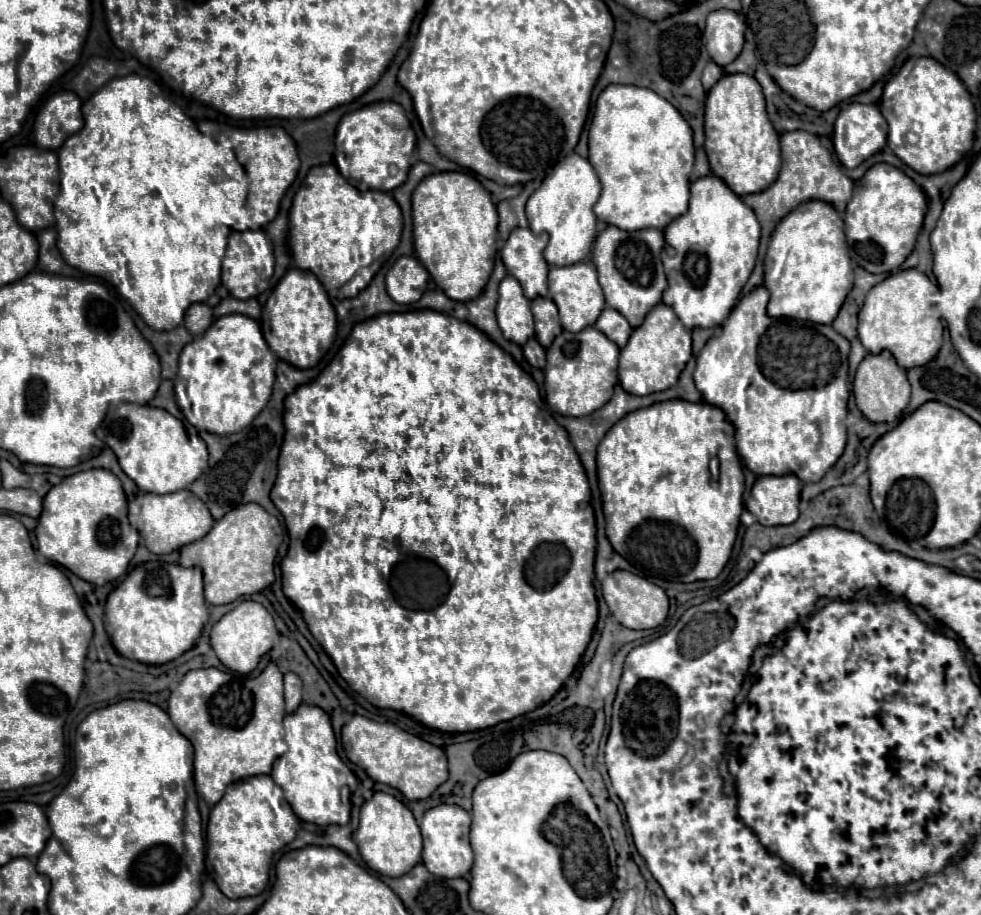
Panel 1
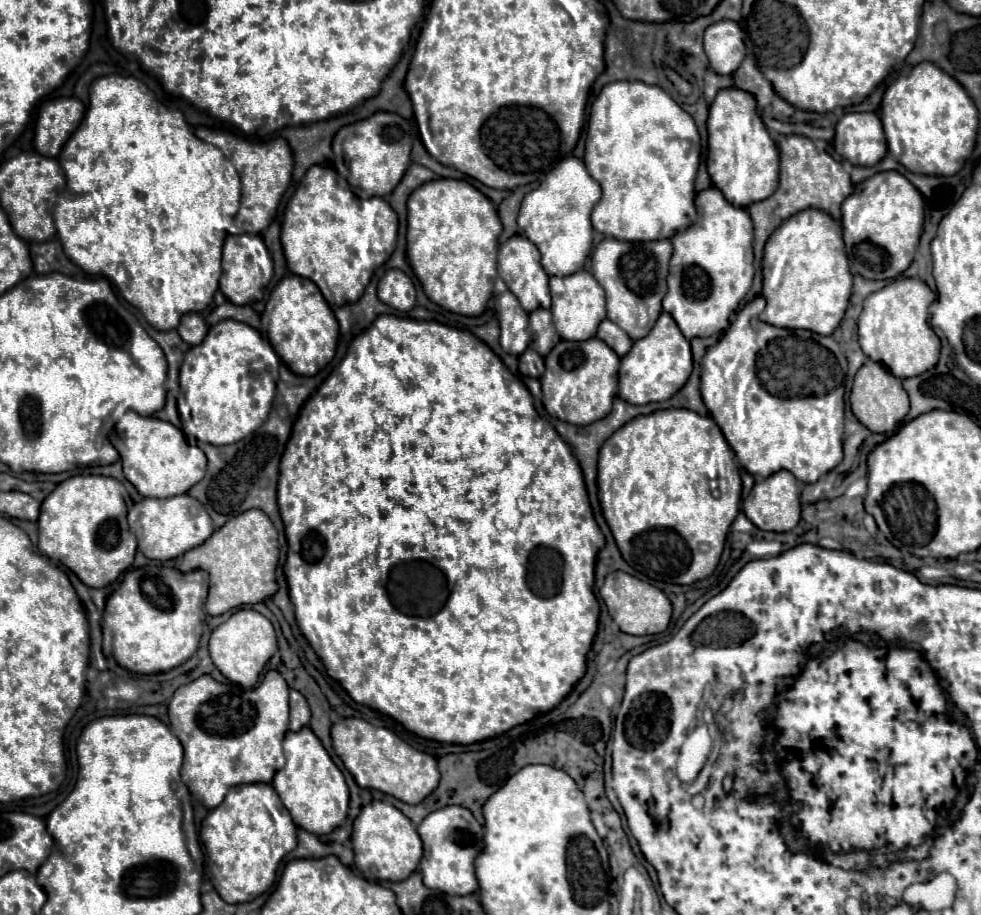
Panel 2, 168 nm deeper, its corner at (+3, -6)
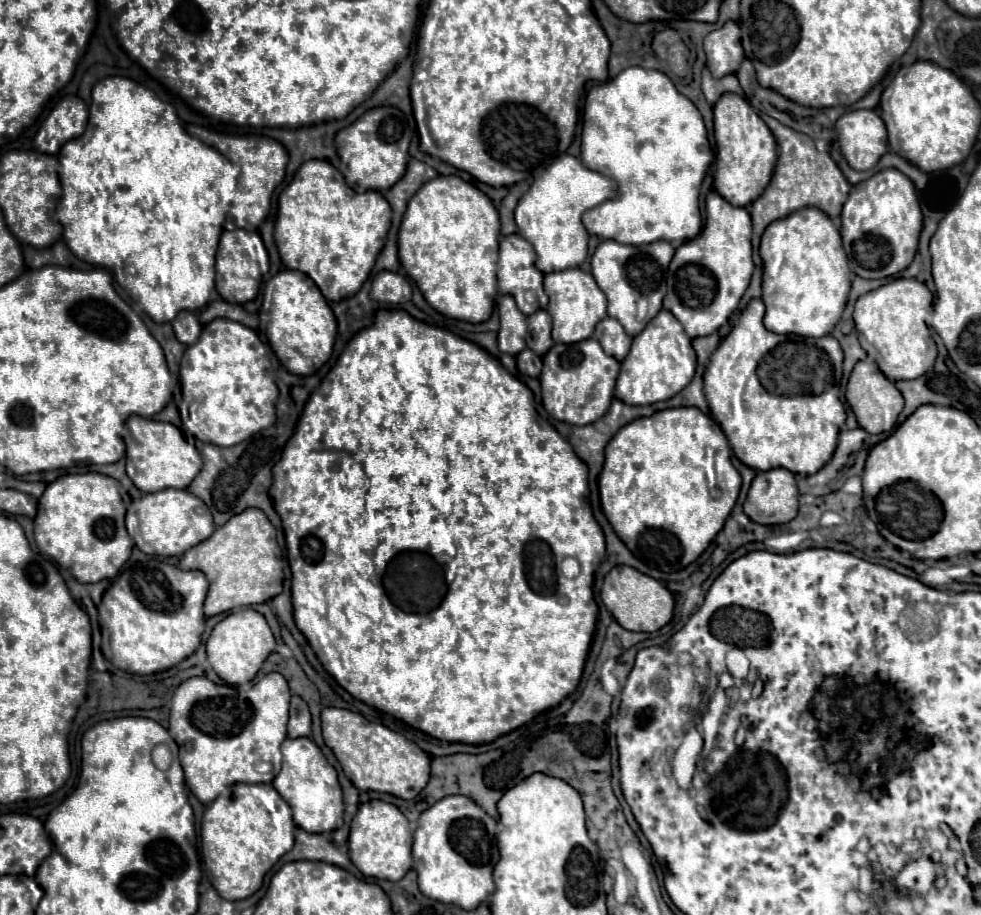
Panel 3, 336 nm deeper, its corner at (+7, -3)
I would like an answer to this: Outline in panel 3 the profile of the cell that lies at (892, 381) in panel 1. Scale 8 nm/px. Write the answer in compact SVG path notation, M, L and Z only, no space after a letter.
M859 361L849 377L847 383L847 391L845 391L845 399L849 401L853 413L857 415L857 423L861 429L865 429L867 433L885 433L891 431L897 425L897 417L903 409L903 395L899 393L899 389L895 387L895 383L891 383L873 361Z

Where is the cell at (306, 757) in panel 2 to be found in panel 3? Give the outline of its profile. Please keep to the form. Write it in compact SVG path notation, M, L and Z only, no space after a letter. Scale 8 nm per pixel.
M307 737L285 739L281 745L283 765L273 781L277 793L291 805L293 821L307 833L329 833L343 825L343 795L337 771L327 763L321 749Z

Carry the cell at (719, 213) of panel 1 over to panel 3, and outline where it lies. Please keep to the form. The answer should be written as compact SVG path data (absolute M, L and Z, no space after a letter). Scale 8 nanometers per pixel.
M711 191L707 195L707 209L705 209L705 227L701 235L697 235L691 241L685 241L677 247L675 257L669 265L667 273L667 295L663 301L663 309L671 311L679 323L683 325L685 333L695 337L707 337L713 331L717 331L721 325L729 321L729 317L737 311L737 305L747 291L753 275L753 247L751 247L751 215L745 207L733 207L723 197L719 197L717 191Z

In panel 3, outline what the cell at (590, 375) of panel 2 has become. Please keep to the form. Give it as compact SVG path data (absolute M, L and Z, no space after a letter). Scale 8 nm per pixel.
M585 339L573 345L553 345L543 357L541 389L547 413L571 425L589 425L603 417L611 405L619 361L603 351L599 341Z

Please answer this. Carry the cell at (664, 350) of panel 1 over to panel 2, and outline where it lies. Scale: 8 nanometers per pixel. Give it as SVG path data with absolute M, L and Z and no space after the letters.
M661 312L653 330L633 342L631 352L621 358L619 368L619 398L629 404L649 404L669 400L689 378L693 370L689 340L679 332L671 314Z

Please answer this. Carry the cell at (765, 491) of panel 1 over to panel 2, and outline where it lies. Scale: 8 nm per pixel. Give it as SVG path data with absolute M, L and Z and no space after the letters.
M775 472L775 476L769 476L765 480L759 480L751 494L743 500L743 512L745 516L761 530L769 532L787 532L797 526L801 504L799 504L799 484L791 472Z

